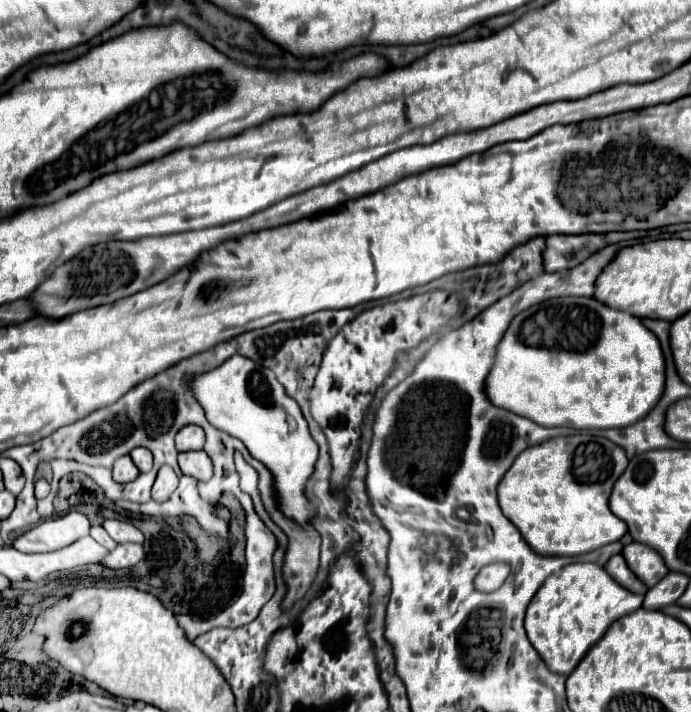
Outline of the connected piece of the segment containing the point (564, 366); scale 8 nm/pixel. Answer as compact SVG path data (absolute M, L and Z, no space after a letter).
M557 297L557 299L549 299L545 303L533 305L525 311L521 311L519 315L513 317L513 321L509 323L507 331L503 333L499 345L497 345L497 355L495 355L495 363L485 379L485 395L489 397L489 401L495 407L507 409L515 415L527 417L543 427L573 427L573 429L613 429L613 427L621 427L621 425L631 425L633 421L639 421L641 417L645 417L645 413L649 413L649 409L653 409L653 405L659 401L663 389L665 389L665 361L663 361L663 353L661 353L661 345L657 341L657 337L633 315L625 313L625 311L617 311L611 309L603 303L599 303L593 297Z

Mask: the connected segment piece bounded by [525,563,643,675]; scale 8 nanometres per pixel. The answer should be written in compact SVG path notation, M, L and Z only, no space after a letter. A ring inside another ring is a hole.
M571 563L551 573L535 593L525 611L525 631L549 671L569 675L585 653L605 635L609 625L619 617L637 611L641 601L643 595L621 589L601 565Z

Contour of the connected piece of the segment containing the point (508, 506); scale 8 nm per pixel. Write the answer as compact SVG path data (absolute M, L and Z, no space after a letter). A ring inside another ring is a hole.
M587 433L555 437L539 445L527 447L509 471L503 475L497 495L503 515L519 529L529 547L539 555L581 555L595 551L603 545L619 541L625 535L625 523L609 509L609 493L617 477L625 471L625 451L605 437L593 437Z

